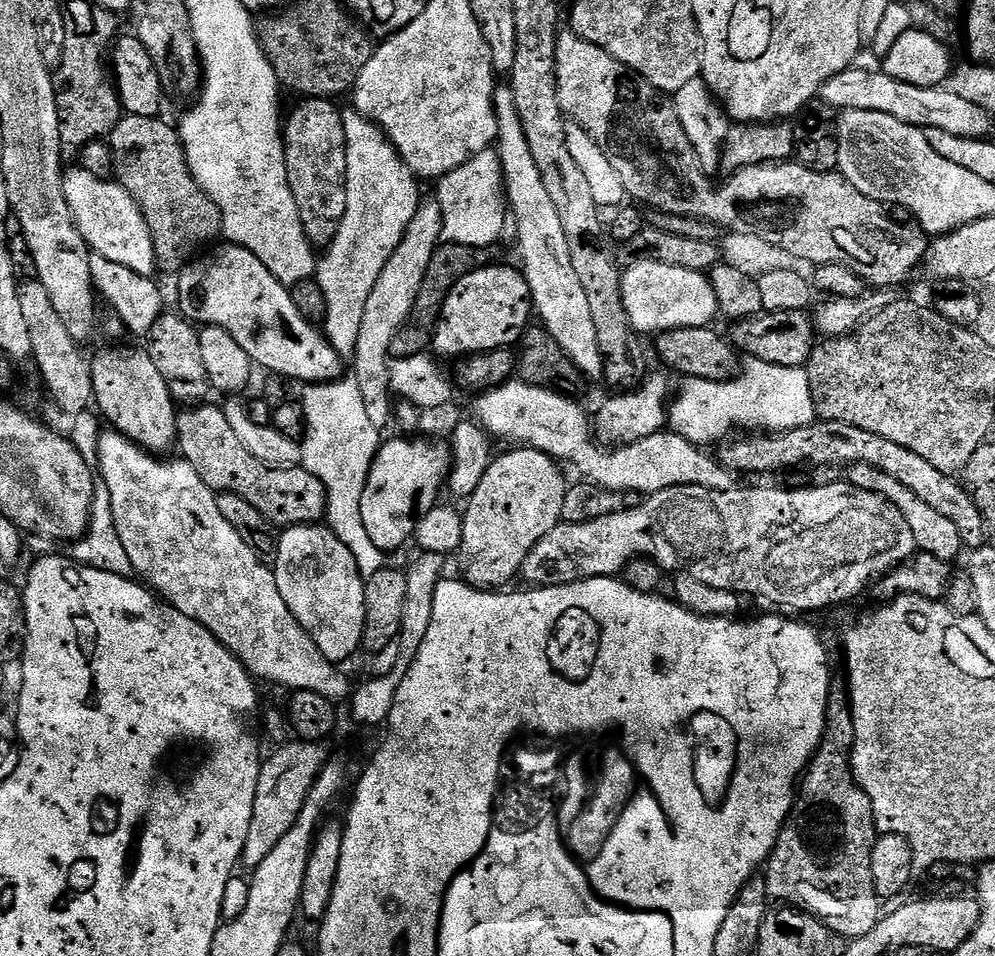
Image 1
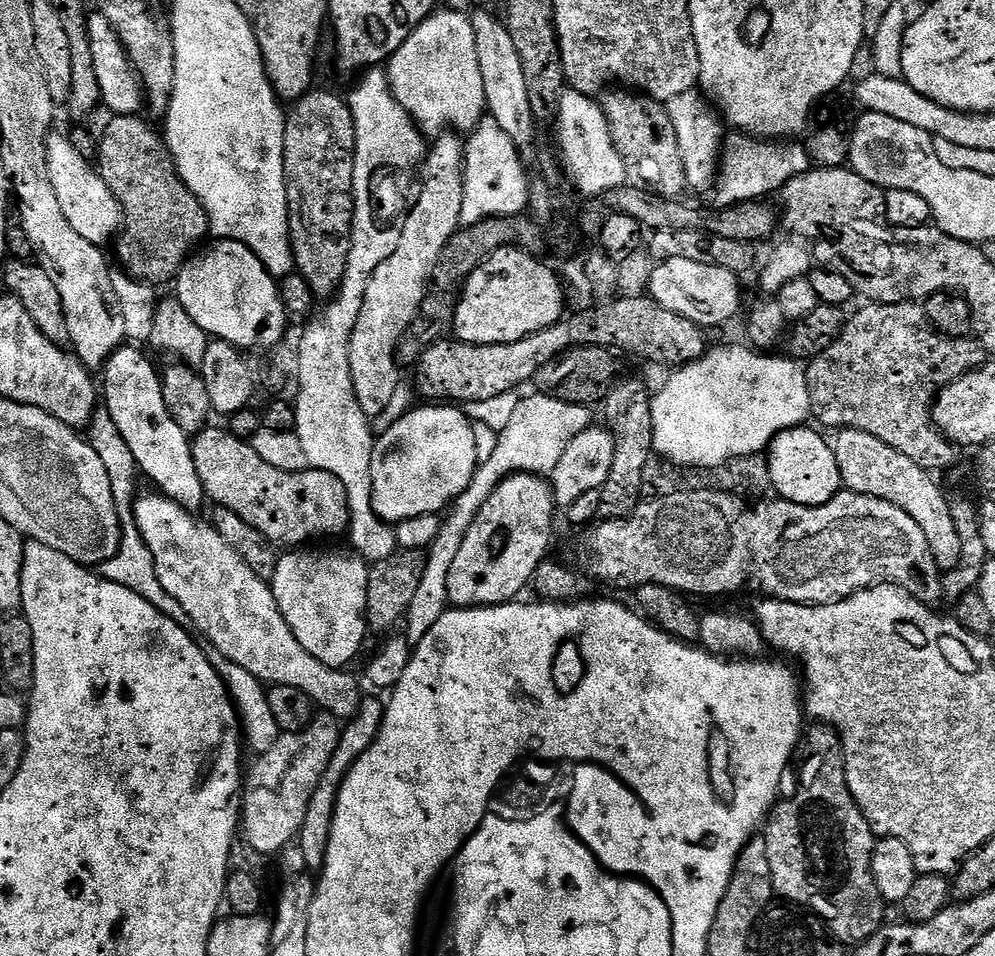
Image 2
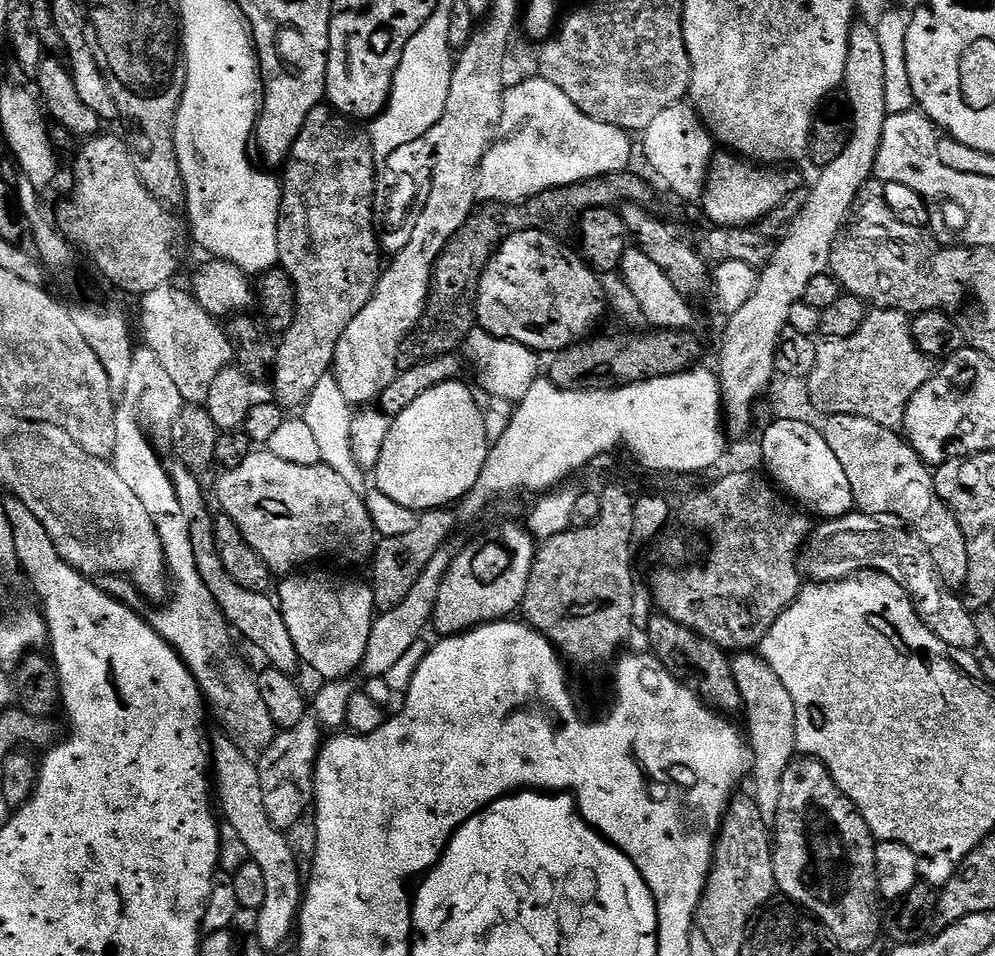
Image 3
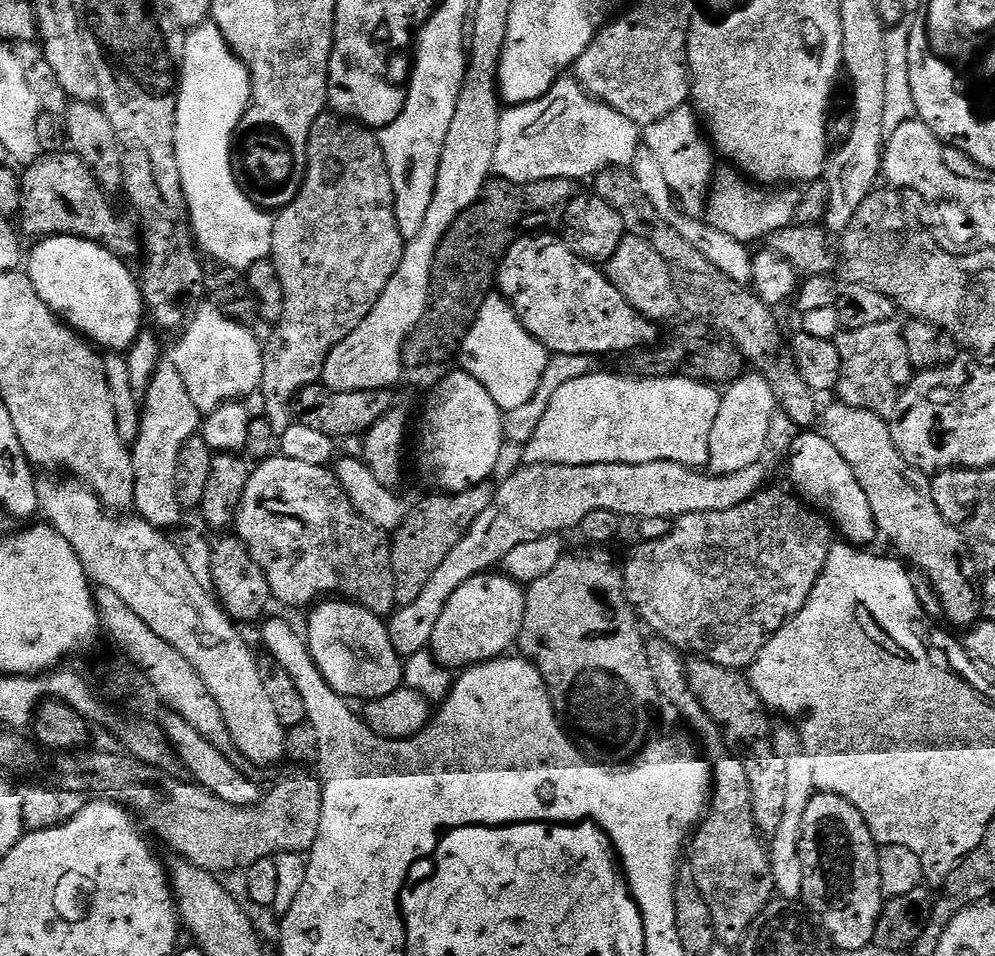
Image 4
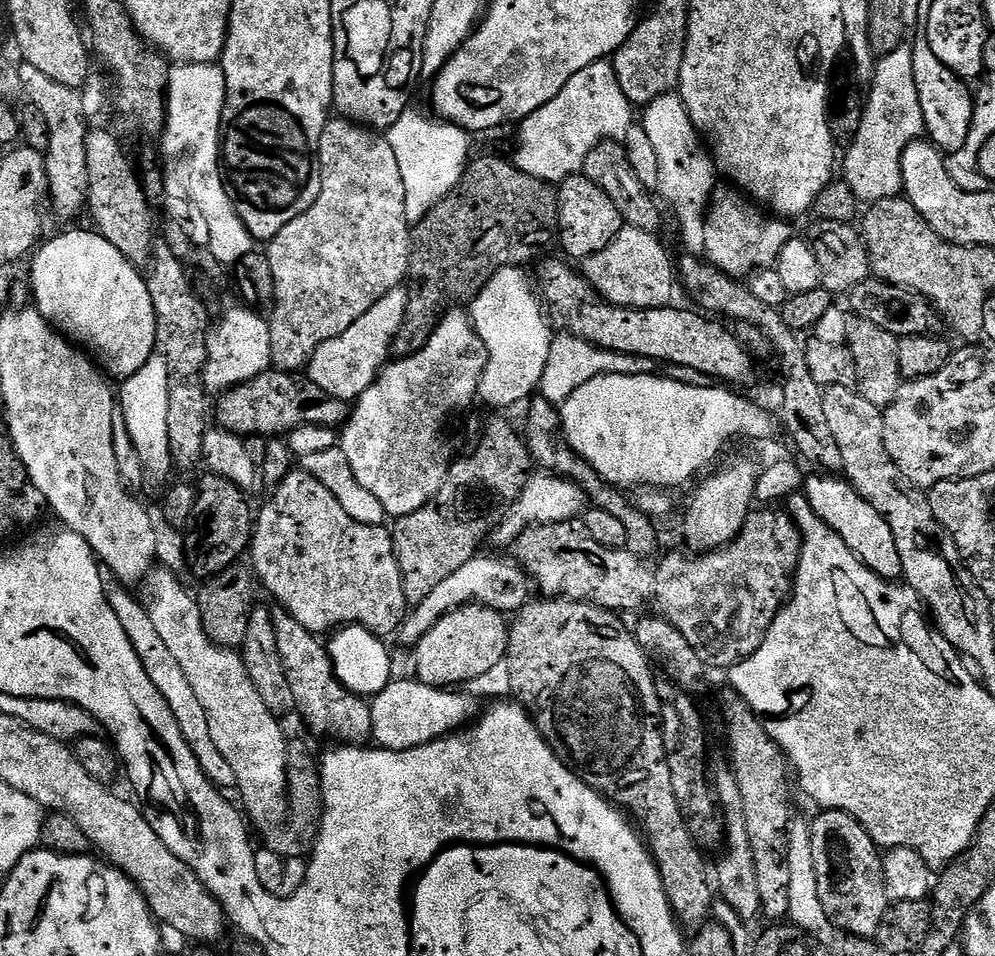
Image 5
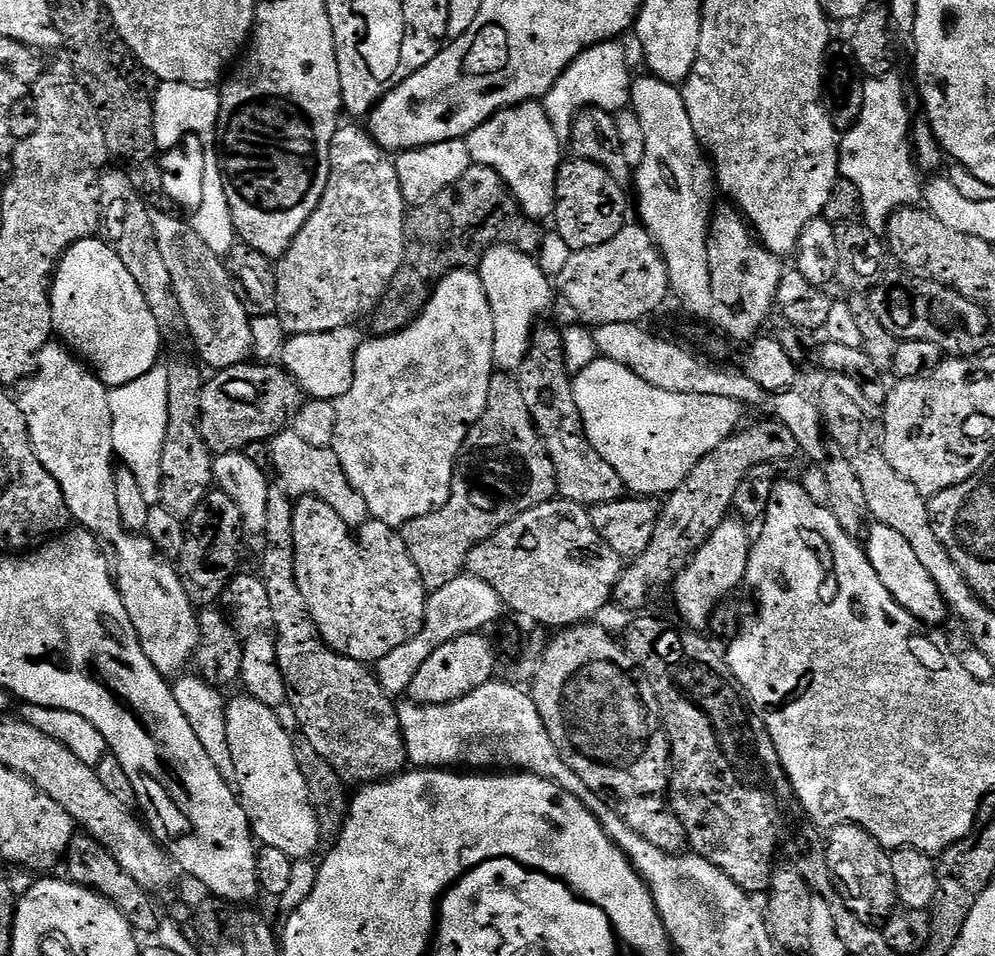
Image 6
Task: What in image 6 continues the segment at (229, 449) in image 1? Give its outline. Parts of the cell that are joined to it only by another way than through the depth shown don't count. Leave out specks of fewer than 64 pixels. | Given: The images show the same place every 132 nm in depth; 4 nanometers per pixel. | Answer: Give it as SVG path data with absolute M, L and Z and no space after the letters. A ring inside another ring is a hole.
M313 496L299 497L294 505L294 574L318 634L338 655L374 666L422 630L429 593L420 580L418 566L410 562L399 531L388 524L370 518L361 528L351 528L334 514L329 504Z

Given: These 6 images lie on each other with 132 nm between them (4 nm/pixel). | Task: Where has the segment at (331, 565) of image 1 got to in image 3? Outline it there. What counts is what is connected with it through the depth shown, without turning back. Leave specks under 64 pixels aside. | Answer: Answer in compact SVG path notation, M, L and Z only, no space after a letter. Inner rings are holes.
M290 574L280 582L276 598L283 621L306 666L314 668L325 681L345 679L359 669L365 656L376 617L372 589L367 583L330 574L304 574Z

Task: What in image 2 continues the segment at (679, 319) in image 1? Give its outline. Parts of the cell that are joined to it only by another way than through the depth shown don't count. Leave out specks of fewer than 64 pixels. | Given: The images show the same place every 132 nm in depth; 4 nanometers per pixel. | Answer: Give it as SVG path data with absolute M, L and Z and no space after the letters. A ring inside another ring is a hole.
M687 258L661 260L653 267L647 295L666 310L690 318L705 330L728 324L740 312L740 280L737 273L722 270L722 266L706 266L703 262L690 262Z

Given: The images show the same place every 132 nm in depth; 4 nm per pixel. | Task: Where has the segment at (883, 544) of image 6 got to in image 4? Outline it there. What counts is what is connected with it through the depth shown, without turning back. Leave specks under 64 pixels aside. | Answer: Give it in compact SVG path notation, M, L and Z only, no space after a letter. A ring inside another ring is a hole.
M804 430L792 440L792 457L788 460L788 476L792 479L791 487L805 504L819 510L840 532L845 541L853 546L868 546L872 539L877 539L878 529L874 522L874 510L854 478L854 470L846 466L846 458L830 446L828 439L819 431Z

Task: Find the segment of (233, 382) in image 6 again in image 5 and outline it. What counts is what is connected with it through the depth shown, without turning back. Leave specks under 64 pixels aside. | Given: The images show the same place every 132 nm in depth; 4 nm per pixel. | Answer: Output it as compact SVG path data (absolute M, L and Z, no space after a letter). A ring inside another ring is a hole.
M269 370L245 384L231 388L219 397L220 400L214 404L214 420L219 427L225 428L227 432L233 432L236 436L250 437L262 436L287 437L288 433L298 430L298 426L326 426L327 428L339 429L348 423L350 415L349 401L342 398L334 398L322 390L322 386L314 386L307 375L295 372L278 372Z

